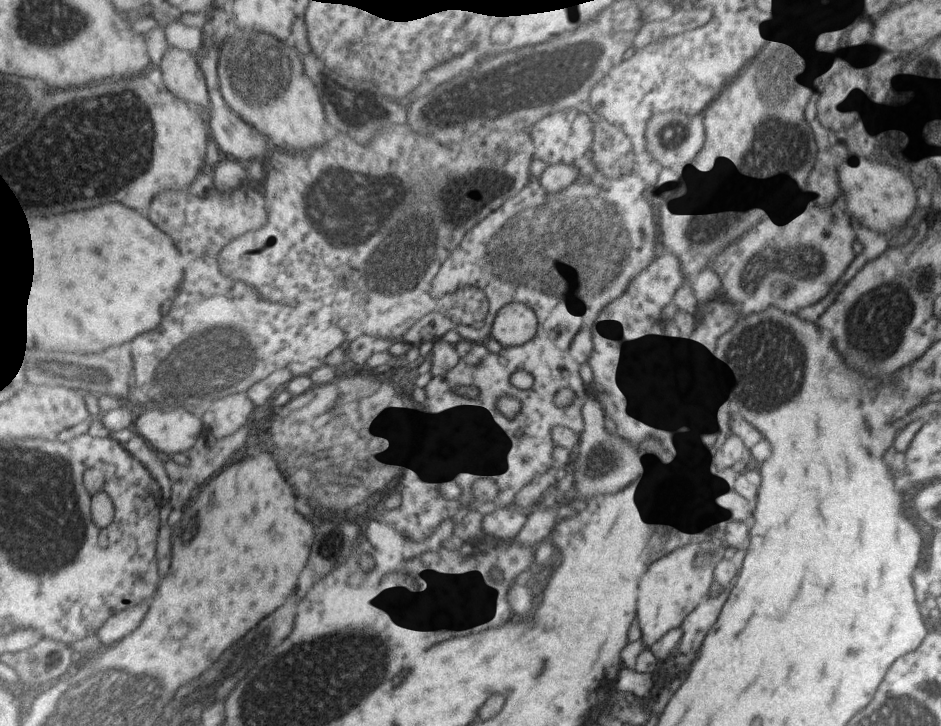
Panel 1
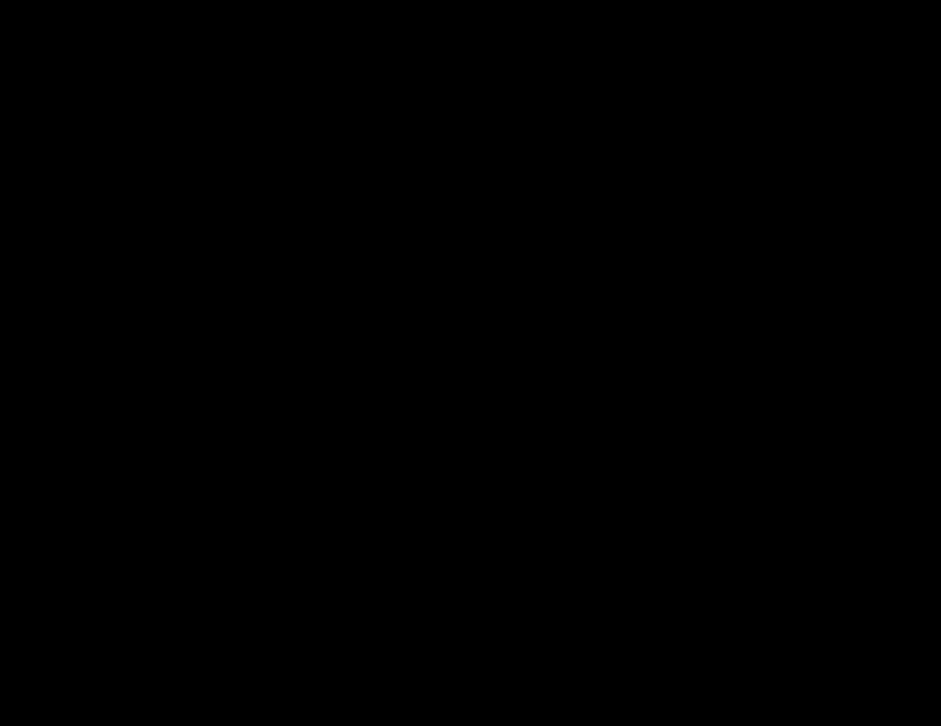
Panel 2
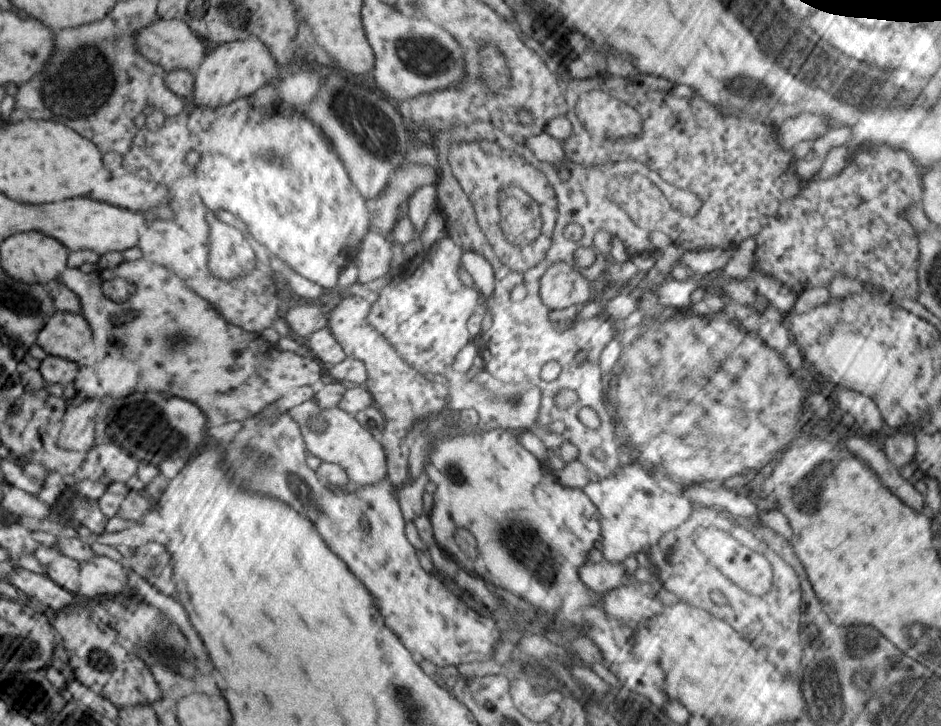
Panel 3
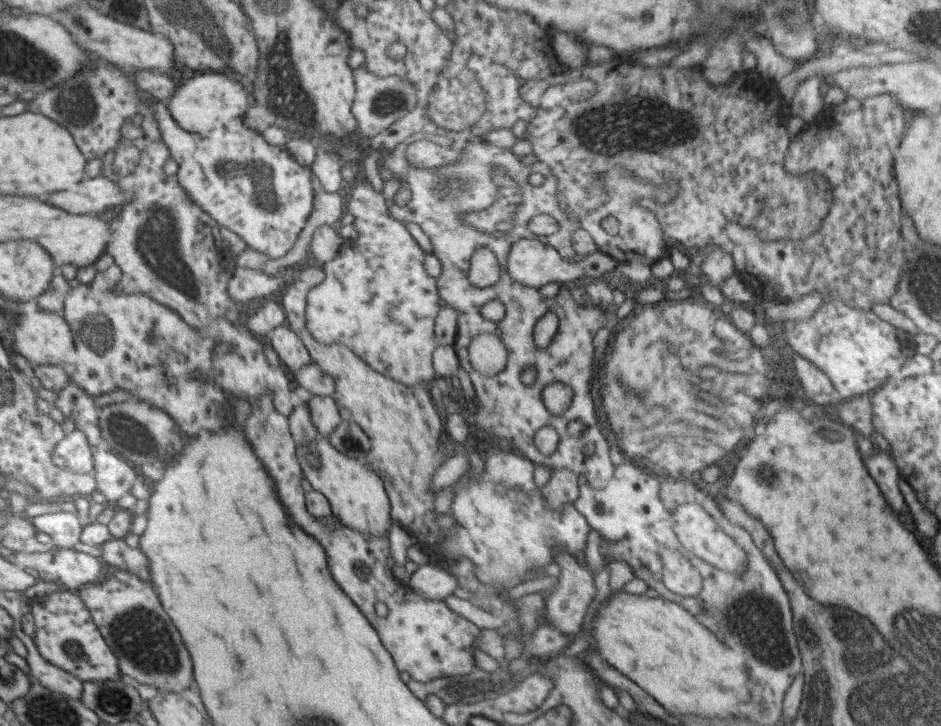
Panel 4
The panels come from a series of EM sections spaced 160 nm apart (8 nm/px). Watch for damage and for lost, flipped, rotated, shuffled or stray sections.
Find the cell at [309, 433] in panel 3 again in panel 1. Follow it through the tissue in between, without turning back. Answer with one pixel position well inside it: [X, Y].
[681, 580]

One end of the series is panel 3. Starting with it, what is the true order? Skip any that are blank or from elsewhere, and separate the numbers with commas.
3, 4, 1

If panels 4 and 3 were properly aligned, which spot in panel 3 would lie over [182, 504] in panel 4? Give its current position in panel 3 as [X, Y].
[181, 487]

